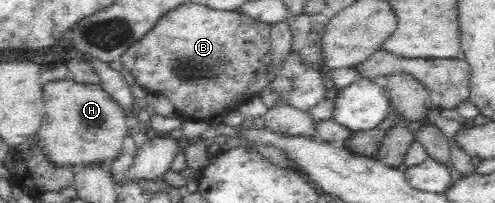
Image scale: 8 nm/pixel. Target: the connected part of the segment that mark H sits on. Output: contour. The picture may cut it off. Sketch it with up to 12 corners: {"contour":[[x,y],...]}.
{"contour":[[70,75],[41,91],[36,134],[55,164],[113,160],[123,106]]}

